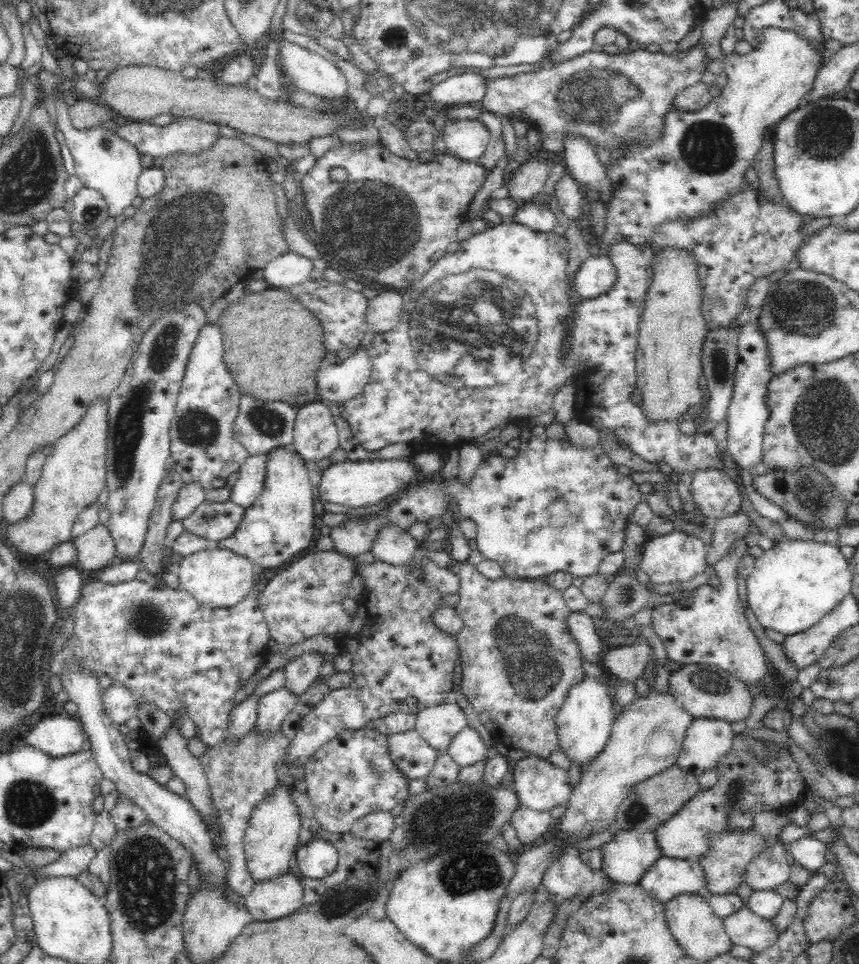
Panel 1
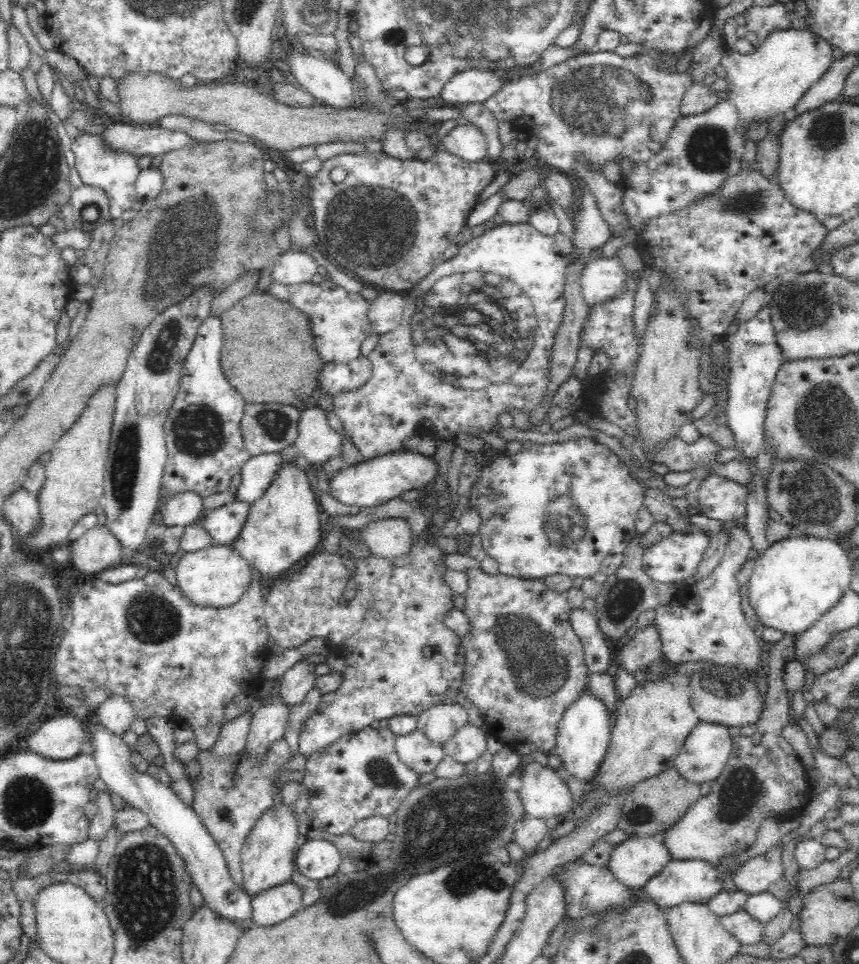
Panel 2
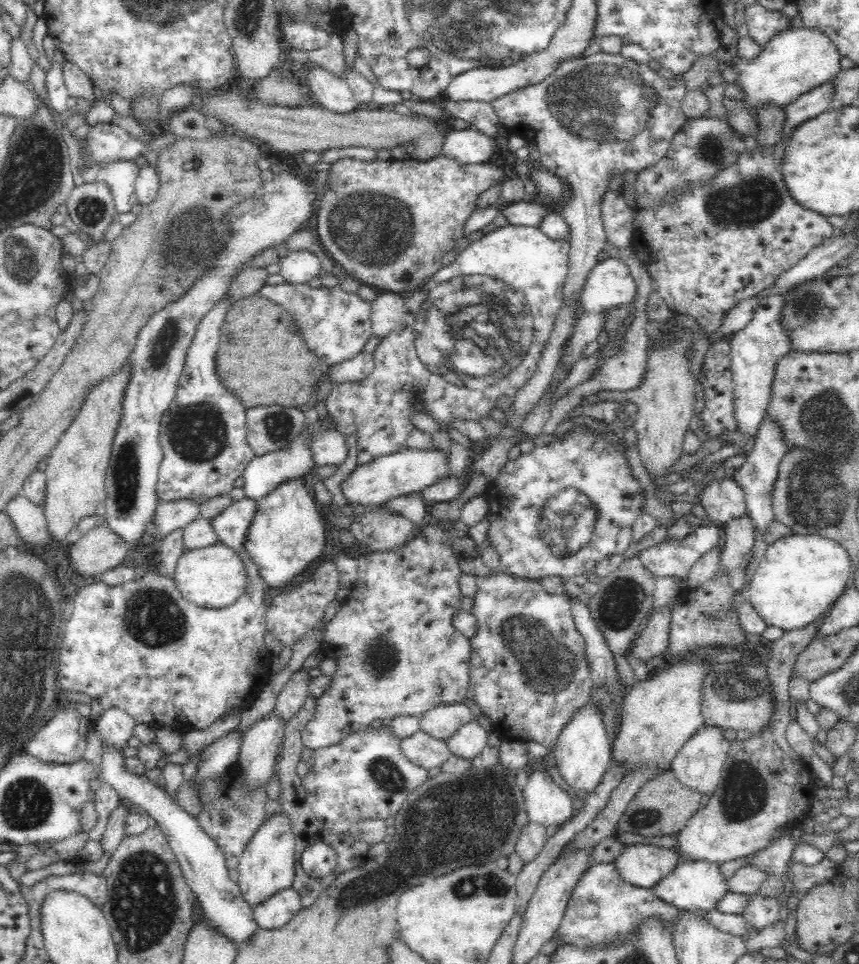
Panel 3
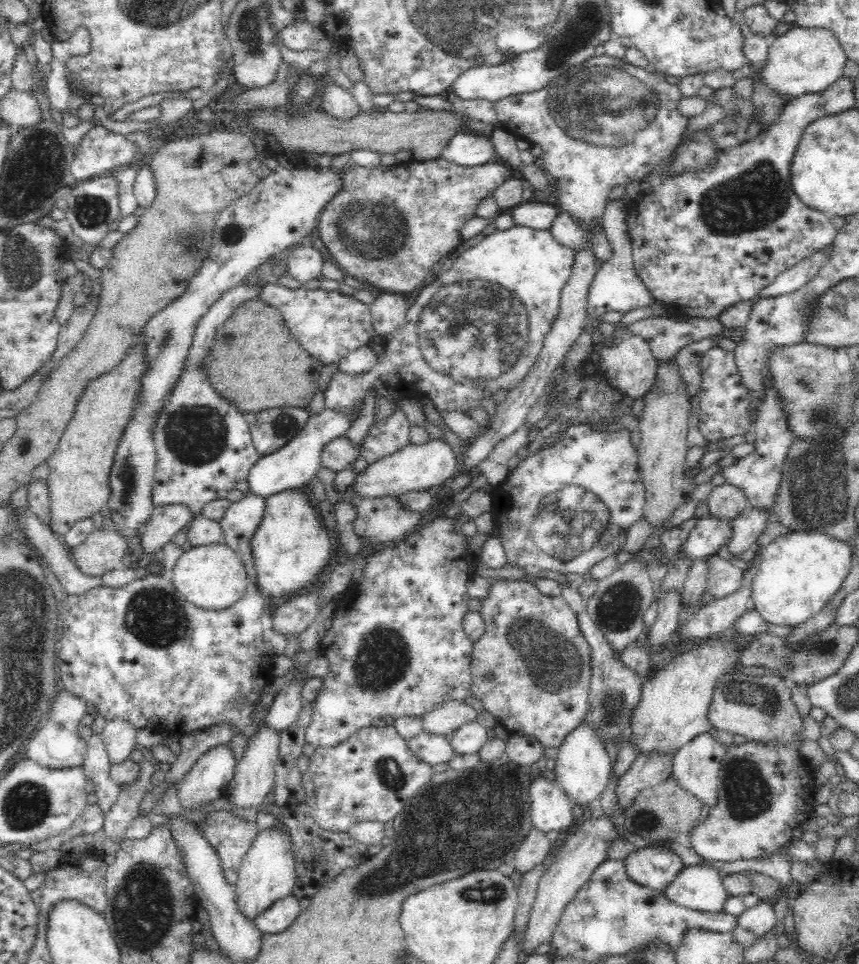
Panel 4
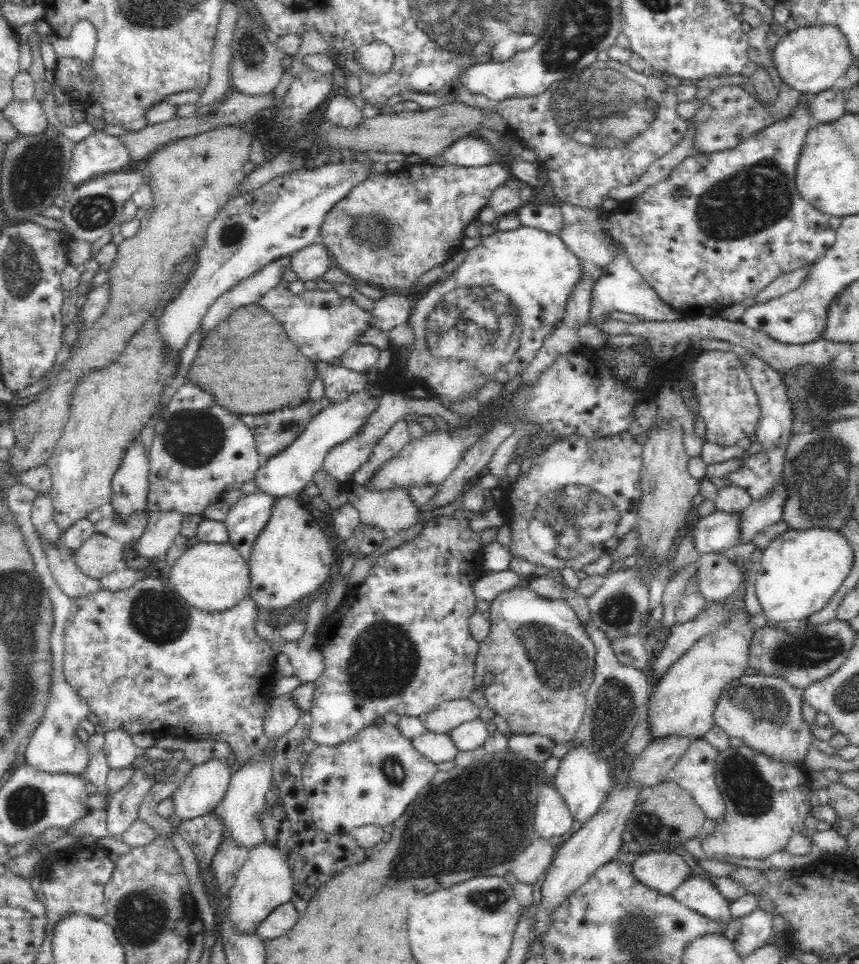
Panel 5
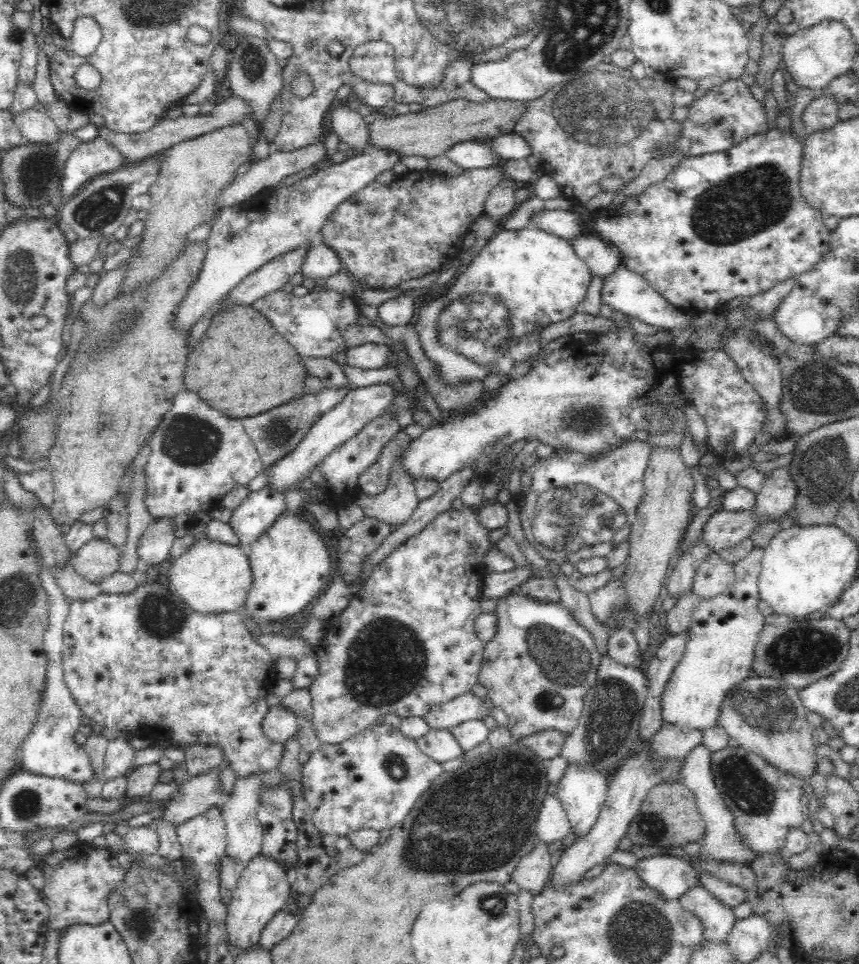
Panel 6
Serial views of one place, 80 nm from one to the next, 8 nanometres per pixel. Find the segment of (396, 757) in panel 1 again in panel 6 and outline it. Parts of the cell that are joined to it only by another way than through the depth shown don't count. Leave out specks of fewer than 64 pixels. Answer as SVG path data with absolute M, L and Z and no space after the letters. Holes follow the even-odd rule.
M430 729L424 736L420 736L416 741L416 746L426 756L436 762L446 762L462 755L462 747L454 739L454 735L446 730Z

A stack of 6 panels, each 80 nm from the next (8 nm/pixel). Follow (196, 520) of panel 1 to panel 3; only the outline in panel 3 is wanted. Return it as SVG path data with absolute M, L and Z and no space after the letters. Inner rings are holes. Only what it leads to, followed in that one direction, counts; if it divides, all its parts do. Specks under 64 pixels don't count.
M243 497L209 520L219 543L236 551L249 566L246 591L230 606L204 608L188 602L175 581L164 576L162 570L156 567L148 569L142 578L134 578L119 586L96 580L74 593L73 613L70 620L63 621L64 638L55 663L57 686L98 698L103 708L121 706L136 723L145 722L153 729L169 726L180 733L204 730L226 710L246 708L271 676L273 659L265 642L267 620L264 594L268 587L258 568L249 563L249 555L243 546L256 512L256 502Z

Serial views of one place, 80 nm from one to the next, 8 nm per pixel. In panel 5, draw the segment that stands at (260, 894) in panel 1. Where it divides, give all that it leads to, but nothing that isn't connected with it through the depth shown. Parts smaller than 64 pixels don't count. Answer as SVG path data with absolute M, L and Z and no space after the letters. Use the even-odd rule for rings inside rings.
M291 900L282 902L256 926L255 932L263 941L278 938L286 934L286 931L290 930L300 917L298 909Z

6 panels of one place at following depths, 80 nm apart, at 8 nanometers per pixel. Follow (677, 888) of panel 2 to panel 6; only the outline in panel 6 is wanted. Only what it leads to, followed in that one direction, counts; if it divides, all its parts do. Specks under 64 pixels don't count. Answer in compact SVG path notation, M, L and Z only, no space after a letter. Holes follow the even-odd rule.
M700 882L682 894L678 900L688 912L702 921L705 940L726 940L737 919L729 906L722 904Z

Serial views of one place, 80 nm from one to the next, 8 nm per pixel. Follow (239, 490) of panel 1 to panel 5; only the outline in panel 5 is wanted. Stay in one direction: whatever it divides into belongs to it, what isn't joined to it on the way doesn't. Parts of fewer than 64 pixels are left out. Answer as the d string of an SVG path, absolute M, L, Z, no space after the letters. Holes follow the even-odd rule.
M360 391L351 394L345 401L330 403L322 408L284 450L280 450L278 454L274 454L258 466L253 478L256 489L275 497L298 494L308 482L314 480L314 474L322 469L324 456L328 450L338 442L344 442L356 435L356 428L376 410L376 406L378 398L370 397L370 393Z

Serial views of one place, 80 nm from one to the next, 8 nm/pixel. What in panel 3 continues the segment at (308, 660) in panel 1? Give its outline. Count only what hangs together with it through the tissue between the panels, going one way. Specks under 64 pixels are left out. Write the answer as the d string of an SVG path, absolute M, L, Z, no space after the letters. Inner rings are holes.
M306 668L294 671L282 687L273 711L282 720L288 720L297 713L309 695L309 686L312 677Z

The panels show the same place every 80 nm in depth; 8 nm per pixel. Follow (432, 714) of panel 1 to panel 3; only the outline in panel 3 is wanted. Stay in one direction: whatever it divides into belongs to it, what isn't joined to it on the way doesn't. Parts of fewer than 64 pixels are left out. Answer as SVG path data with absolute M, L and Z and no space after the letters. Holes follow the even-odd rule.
M460 702L448 703L422 713L419 717L419 730L444 741L450 738L460 726L470 721L472 721L472 714L468 705Z

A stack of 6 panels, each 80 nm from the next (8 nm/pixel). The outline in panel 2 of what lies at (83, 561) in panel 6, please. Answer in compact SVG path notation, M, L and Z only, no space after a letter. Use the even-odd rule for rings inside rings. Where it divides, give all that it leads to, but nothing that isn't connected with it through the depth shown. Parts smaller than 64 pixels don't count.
M97 525L88 530L81 538L72 541L70 548L72 548L71 564L84 576L88 574L88 577L94 577L105 569L120 565L120 556L124 553L120 542L108 531L105 525Z

